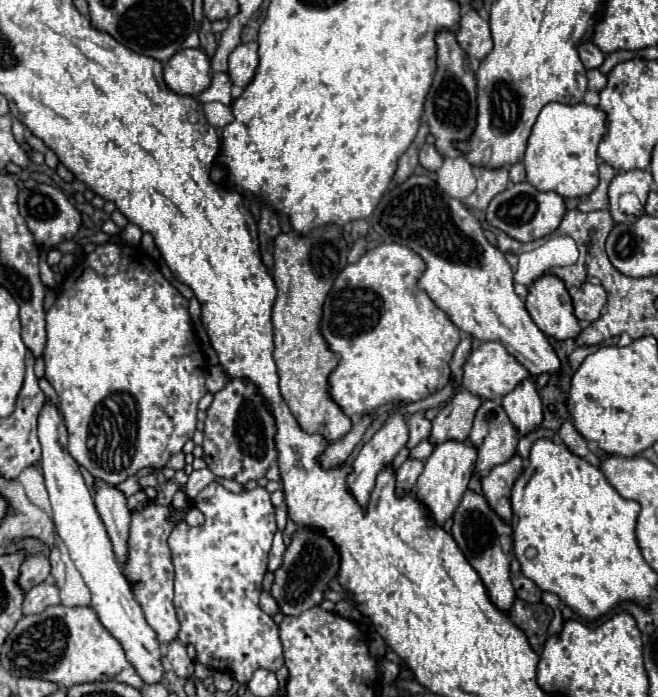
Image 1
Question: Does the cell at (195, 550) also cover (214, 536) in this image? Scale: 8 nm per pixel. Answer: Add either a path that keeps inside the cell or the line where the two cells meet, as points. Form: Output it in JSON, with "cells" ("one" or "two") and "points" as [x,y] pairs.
{"cells":"one","points":[[203,539]]}

